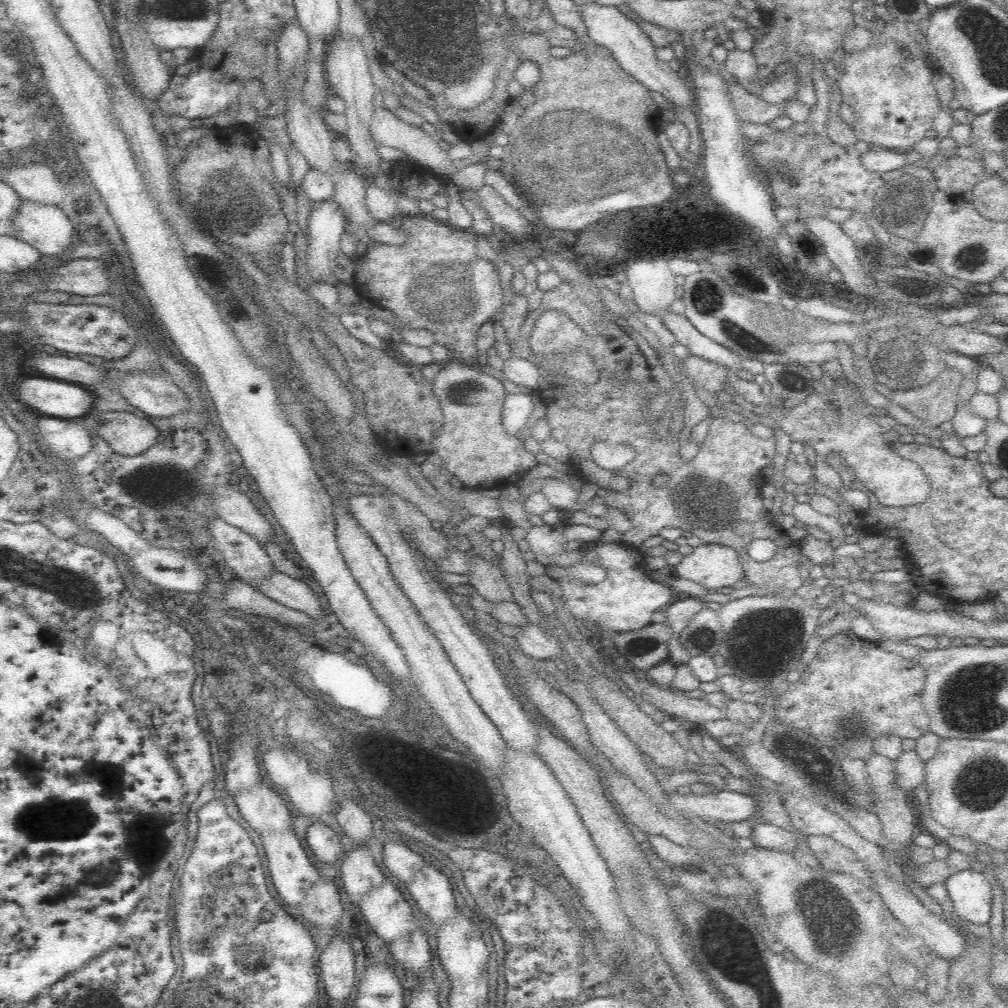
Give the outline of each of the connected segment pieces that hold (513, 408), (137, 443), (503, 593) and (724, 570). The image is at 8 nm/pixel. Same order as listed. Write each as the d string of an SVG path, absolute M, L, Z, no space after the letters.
M519 391L508 393L502 411L502 422L507 433L517 436L530 420L533 408L530 395Z
M106 412L98 422L98 434L116 454L145 457L158 438L158 429L146 418L140 413Z
M477 555L471 562L467 575L470 578L469 584L482 598L494 602L494 604L514 600L510 585L503 572L498 565L494 565L488 559Z
M715 544L694 547L675 568L675 577L698 582L710 592L731 587L744 577L739 554L729 546Z

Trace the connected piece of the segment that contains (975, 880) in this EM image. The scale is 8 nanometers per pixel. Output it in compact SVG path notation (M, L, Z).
M967 868L956 871L945 882L953 904L953 916L971 922L980 930L988 925L992 916L990 908L993 886L984 875L984 872Z

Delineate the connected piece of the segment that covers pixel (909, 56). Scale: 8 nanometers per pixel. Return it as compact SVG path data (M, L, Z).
M896 19L894 23L888 24L883 23L882 28L880 30L872 31L872 41L865 49L858 52L846 52L845 57L841 60L840 65L837 67L838 70L834 72L834 70L830 70L832 76L836 74L836 82L839 91L842 93L843 101L848 104L848 106L852 107L853 110L853 123L852 128L854 133L856 134L857 141L868 143L869 145L876 145L884 147L884 149L895 149L902 150L904 152L911 151L917 143L926 139L926 132L932 129L932 123L934 122L934 117L938 114L940 107L943 105L940 104L938 99L938 94L936 89L934 89L934 85L932 85L932 75L936 68L927 63L928 53L924 53L922 51L922 42L925 42L925 35L920 31L919 22L906 22L905 20Z

